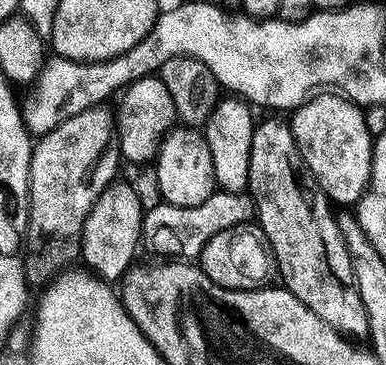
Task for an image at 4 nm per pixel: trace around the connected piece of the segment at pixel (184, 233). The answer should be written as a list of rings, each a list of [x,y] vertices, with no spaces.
[[[214,191],[210,197],[203,199],[195,207],[179,207],[162,203],[144,210],[141,218],[141,236],[144,244],[150,245],[157,253],[165,253],[169,259],[200,258],[203,247],[211,235],[227,231],[236,225],[252,222],[255,217],[255,202],[248,192],[227,193]]]

